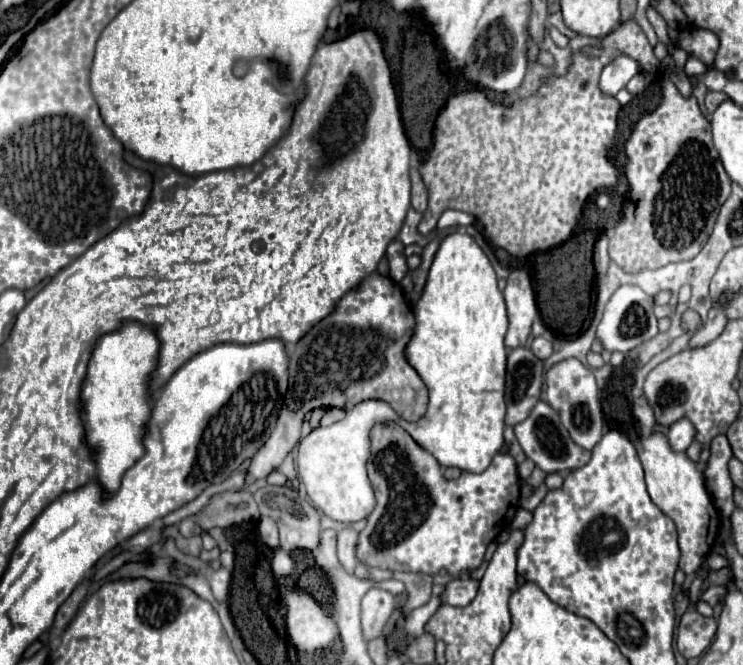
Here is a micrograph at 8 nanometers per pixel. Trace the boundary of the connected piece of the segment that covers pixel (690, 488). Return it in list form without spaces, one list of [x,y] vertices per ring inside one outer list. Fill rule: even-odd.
[[[653,432],[651,436],[641,438],[637,442],[637,452],[645,470],[645,480],[647,480],[647,490],[651,494],[651,500],[677,526],[679,548],[681,548],[679,568],[685,574],[693,574],[703,564],[705,554],[711,550],[719,534],[719,512],[705,490],[703,472],[685,452],[675,452],[669,446],[669,440],[663,432]]]

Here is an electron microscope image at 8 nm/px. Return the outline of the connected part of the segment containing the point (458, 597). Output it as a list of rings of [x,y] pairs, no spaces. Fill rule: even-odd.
[[[455,578],[443,586],[443,592],[439,598],[443,604],[467,606],[477,594],[477,584],[479,582],[473,578]]]

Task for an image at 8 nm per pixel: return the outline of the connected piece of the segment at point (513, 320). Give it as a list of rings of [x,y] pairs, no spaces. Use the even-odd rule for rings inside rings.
[[[517,268],[507,278],[507,288],[503,292],[509,316],[509,330],[505,334],[505,346],[517,348],[525,346],[531,334],[533,318],[537,316],[535,292],[525,268]]]

